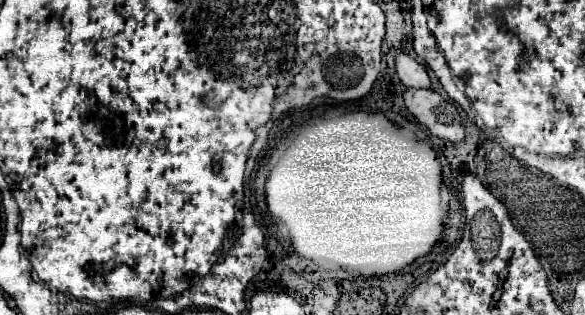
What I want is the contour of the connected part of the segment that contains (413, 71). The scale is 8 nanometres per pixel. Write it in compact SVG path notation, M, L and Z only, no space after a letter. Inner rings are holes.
M398 52L398 56L396 56L396 72L398 72L400 82L404 86L412 86L412 88L428 88L430 86L426 66L422 62L416 62L416 58L412 58L406 52Z

